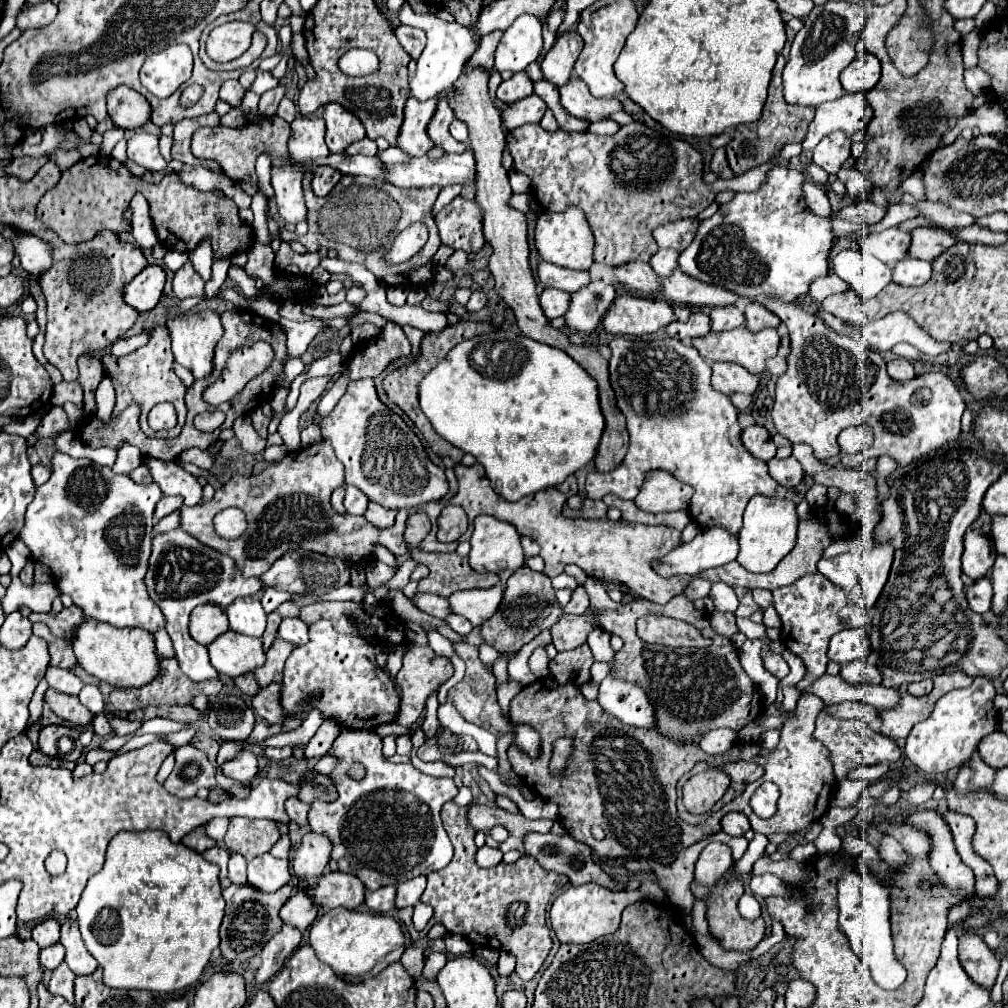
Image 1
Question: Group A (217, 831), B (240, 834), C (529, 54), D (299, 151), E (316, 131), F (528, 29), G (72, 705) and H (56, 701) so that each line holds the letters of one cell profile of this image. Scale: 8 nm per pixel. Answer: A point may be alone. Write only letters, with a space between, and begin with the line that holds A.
A
B
C F
D E
G H

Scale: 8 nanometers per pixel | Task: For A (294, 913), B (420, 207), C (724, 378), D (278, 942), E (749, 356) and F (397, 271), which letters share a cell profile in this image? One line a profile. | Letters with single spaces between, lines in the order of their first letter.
A
B F
C
D
E

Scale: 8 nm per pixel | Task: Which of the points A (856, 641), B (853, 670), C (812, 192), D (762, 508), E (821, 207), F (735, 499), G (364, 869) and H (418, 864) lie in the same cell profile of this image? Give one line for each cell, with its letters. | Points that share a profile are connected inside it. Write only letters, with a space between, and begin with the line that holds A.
A
B
C E
D
F
G H

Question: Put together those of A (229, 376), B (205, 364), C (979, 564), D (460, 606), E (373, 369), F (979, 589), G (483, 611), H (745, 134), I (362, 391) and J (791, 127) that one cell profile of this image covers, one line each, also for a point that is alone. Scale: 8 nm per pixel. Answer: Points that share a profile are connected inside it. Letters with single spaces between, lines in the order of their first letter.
A
B
C
D G
E
F
H J
I

